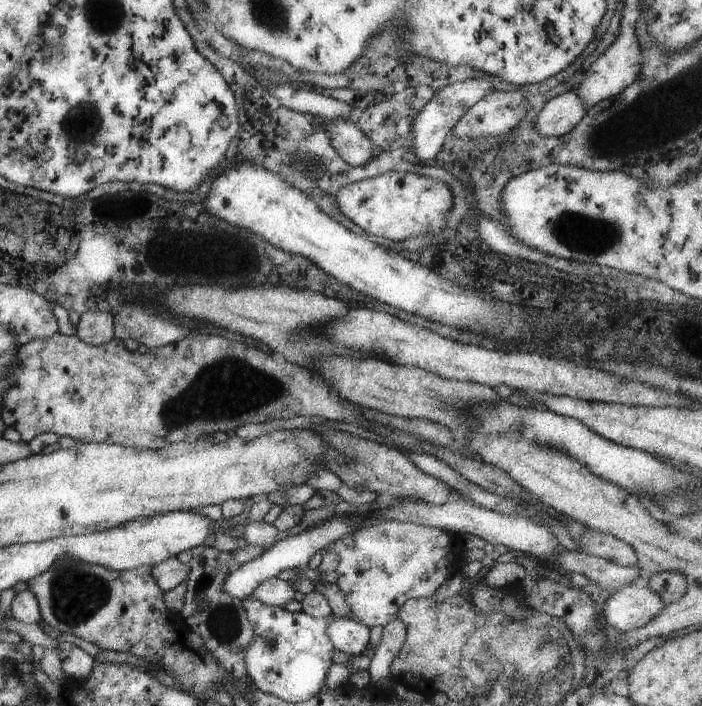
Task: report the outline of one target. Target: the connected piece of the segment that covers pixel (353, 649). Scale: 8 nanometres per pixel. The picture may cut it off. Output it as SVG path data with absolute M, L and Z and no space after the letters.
M332 616L326 633L337 650L352 657L361 654L369 640L369 627L360 625L350 618Z

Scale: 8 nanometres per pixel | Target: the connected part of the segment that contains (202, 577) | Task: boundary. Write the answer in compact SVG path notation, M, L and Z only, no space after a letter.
M215 547L203 548L203 552L191 557L187 565L189 574L185 580L184 603L179 614L183 625L202 638L203 647L219 667L233 679L245 679L244 650L252 637L252 626L242 609L241 601L221 590L223 578L239 565L230 552L219 551Z

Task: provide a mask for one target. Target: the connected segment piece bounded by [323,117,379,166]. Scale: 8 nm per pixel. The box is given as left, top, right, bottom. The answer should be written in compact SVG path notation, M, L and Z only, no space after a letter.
M341 117L323 120L331 148L349 166L362 165L373 157L373 152L379 151L351 121Z

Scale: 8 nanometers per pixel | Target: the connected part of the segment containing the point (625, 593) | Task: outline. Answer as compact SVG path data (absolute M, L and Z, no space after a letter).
M627 585L604 600L601 624L624 633L643 626L664 606L649 587Z

